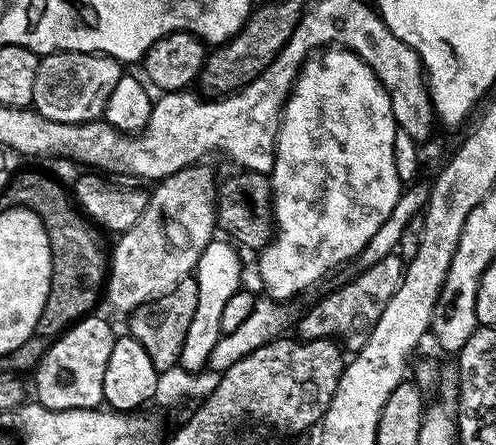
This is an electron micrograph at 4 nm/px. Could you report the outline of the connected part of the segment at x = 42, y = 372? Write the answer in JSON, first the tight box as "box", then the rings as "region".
{"box":[35,314,117,410],"region":[[[97,314],[76,321],[51,341],[48,353],[36,368],[35,399],[50,410],[82,410],[100,408],[104,404],[102,378],[106,378],[106,362],[114,350],[117,333]]]}

